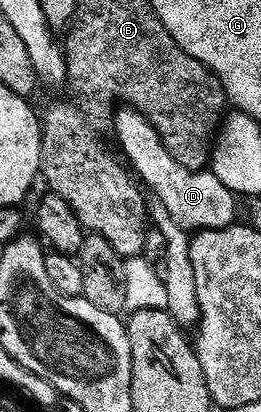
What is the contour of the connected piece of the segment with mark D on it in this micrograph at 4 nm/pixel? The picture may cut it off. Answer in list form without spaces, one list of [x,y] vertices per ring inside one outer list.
[[[125,106],[122,109],[113,120],[113,126],[117,130],[117,140],[121,143],[126,156],[124,159],[131,168],[133,163],[132,171],[136,179],[157,195],[156,203],[167,206],[167,214],[175,218],[180,228],[192,230],[194,233],[234,227],[238,223],[238,197],[234,196],[231,190],[227,190],[227,186],[223,186],[219,178],[215,178],[212,170],[192,172],[187,170],[187,166],[179,166],[179,162],[171,158],[167,146],[163,146],[155,126],[149,124],[148,118],[134,108]]]

